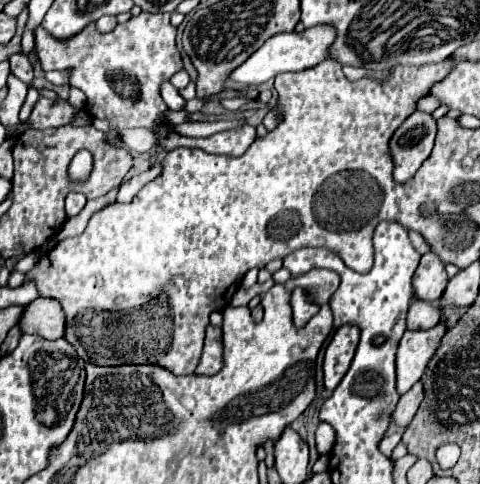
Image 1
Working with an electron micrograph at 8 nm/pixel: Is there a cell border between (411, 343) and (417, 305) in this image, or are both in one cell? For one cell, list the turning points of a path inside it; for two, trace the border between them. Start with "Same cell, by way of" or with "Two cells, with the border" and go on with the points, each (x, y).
Two cells, with the border (407, 329), (411, 331), (430, 330), (430, 328), (434, 328), (434, 326), (437, 326), (439, 323), (443, 322)

